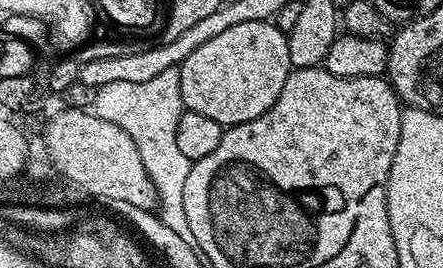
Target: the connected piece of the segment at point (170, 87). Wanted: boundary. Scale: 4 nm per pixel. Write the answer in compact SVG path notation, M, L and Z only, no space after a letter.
M177 66L163 70L154 78L149 78L146 82L109 82L94 91L92 111L99 118L104 118L107 122L113 122L114 125L121 126L129 138L133 139L134 145L137 146L138 154L141 156L141 162L145 165L146 173L149 174L150 180L154 184L156 197L159 204L159 217L175 234L180 235L191 248L196 249L196 239L193 238L193 232L186 221L184 208L184 190L186 179L189 178L189 170L192 161L185 157L177 143L177 123L184 112L183 99L180 90L180 72Z

